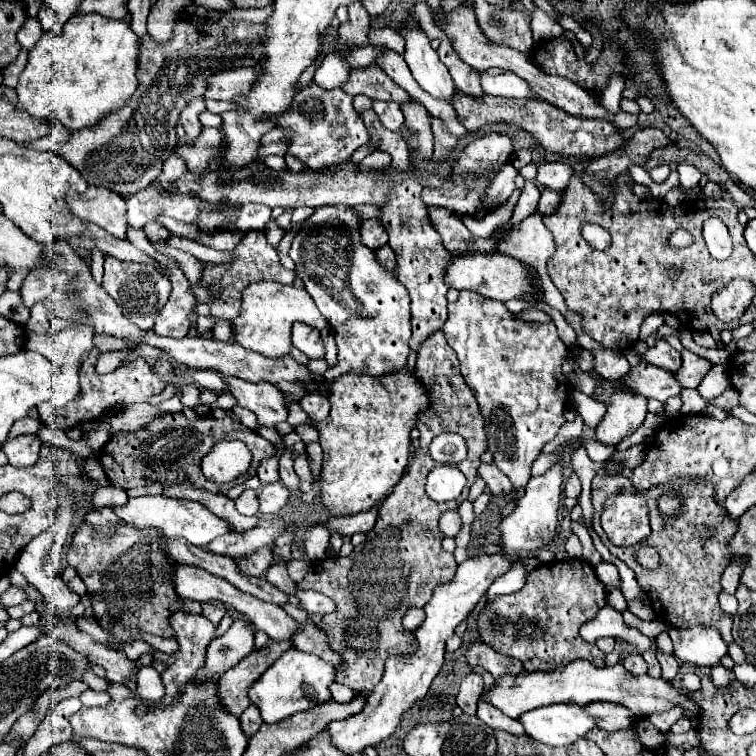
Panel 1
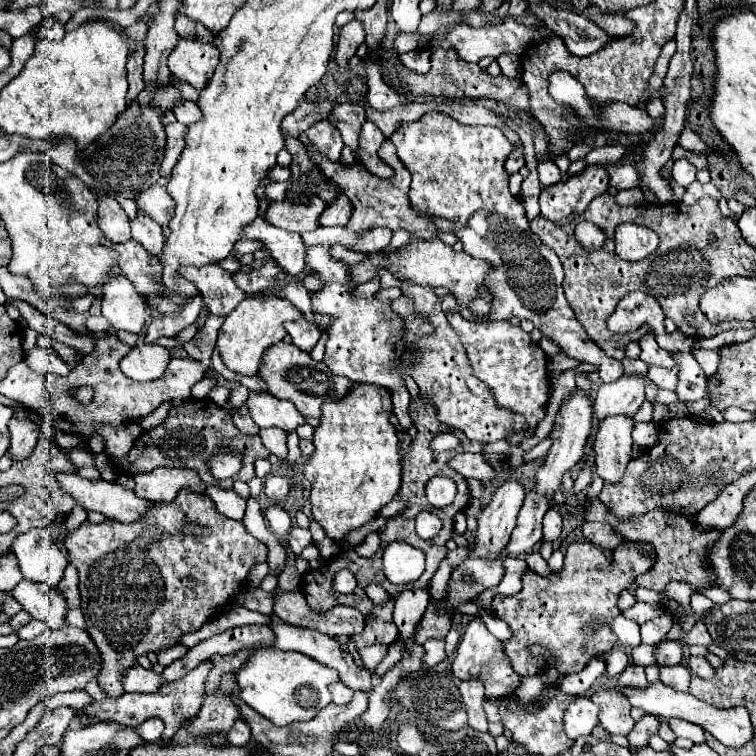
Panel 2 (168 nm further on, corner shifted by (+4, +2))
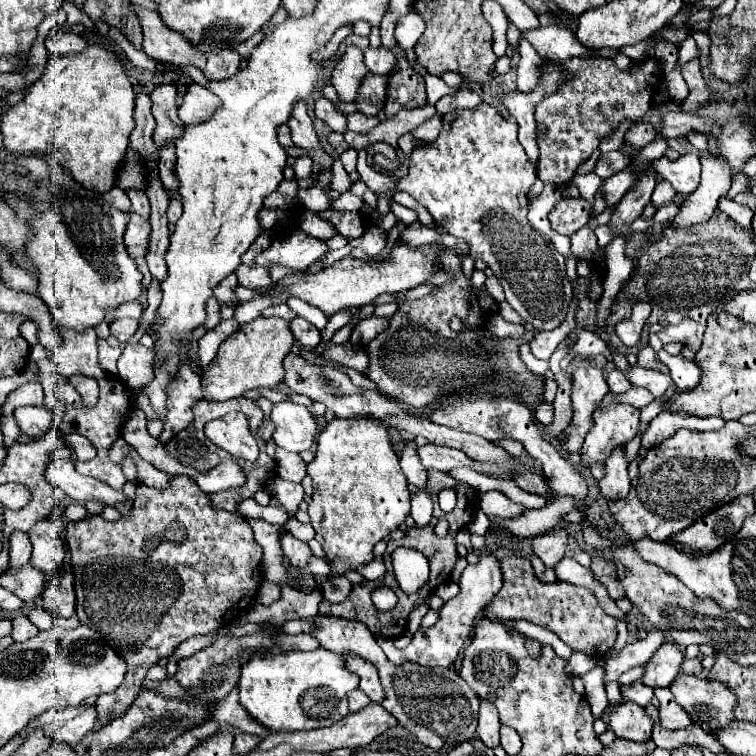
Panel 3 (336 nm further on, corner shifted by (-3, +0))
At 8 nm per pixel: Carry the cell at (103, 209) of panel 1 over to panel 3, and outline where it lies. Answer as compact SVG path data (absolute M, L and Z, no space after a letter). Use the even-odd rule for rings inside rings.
M130 213L130 221L126 225L124 233L124 245L130 257L138 257L146 253L148 247L148 237L150 237L150 223L142 219L140 215Z

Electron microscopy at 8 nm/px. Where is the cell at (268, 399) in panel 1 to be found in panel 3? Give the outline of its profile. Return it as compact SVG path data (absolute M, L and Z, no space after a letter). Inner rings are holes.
M290 401L274 403L270 421L274 423L272 439L286 451L306 451L312 447L316 435L316 419L302 405L294 405Z

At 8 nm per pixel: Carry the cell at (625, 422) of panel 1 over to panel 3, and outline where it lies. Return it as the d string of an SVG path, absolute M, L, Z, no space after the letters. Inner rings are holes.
M616 447L604 463L604 477L600 479L600 491L606 499L624 499L630 489L626 447Z

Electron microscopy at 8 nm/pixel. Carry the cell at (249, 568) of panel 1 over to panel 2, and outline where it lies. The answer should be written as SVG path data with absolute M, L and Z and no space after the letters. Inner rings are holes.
M183 489L183 493L179 493L179 497L171 503L157 501L151 505L151 513L139 517L139 521L131 525L111 519L99 525L85 521L79 529L65 533L63 545L69 553L69 563L73 563L79 571L85 629L103 657L103 669L97 681L101 691L109 697L123 695L123 673L137 663L139 655L149 651L159 653L161 649L173 647L179 643L181 635L199 631L207 621L225 613L245 585L249 569L267 559L267 547L251 537L241 521L233 521L217 513L209 495L187 493L187 489ZM183 521L199 521L199 525L207 525L211 533L207 537L183 537Z

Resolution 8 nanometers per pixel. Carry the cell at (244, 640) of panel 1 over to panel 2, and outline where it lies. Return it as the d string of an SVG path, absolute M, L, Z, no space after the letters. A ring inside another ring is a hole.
M203 661L197 669L193 669L191 673L187 673L185 677L181 677L179 681L167 683L163 685L163 689L159 693L145 693L145 695L123 695L117 699L103 699L103 701L93 701L89 705L85 705L83 709L79 709L77 713L87 713L87 717L91 717L91 723L97 721L117 721L121 725L129 725L129 727L137 727L141 725L145 719L149 717L159 717L165 723L165 731L163 731L163 741L159 745L171 745L173 743L173 735L195 717L195 713L199 713L201 705L203 705L203 691L205 691L205 677L211 671L211 661Z

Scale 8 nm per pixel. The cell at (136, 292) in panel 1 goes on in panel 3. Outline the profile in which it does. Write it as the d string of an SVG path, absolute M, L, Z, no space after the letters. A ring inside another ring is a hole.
M124 317L124 319L116 319L116 321L110 323L110 333L112 333L120 343L126 343L136 331L138 331L138 319Z

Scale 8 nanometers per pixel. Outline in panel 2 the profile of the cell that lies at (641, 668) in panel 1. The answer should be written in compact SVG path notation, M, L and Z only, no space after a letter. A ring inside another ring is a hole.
M627 665L625 671L617 677L617 685L619 687L647 687L647 679L645 679L645 669L639 665Z

